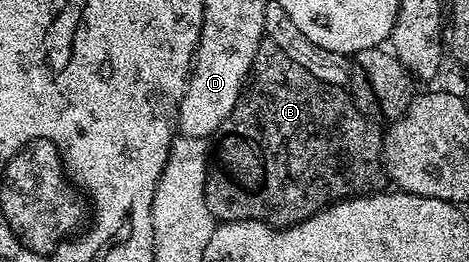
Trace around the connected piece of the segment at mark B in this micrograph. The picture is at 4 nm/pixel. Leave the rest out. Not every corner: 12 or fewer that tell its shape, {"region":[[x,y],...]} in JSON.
{"region":[[262,40],[215,136],[218,223],[382,189],[383,130]]}

